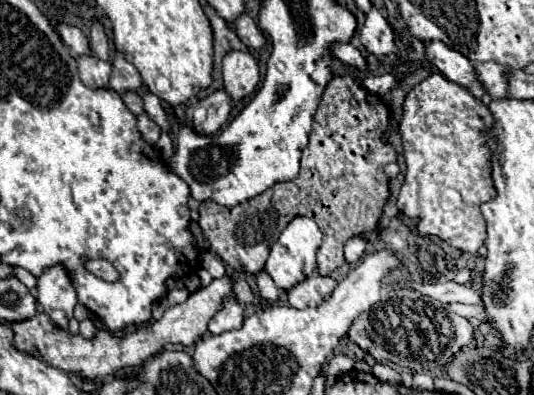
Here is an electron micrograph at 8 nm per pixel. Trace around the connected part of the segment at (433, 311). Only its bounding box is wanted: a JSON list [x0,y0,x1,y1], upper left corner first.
[347,288,473,372]

